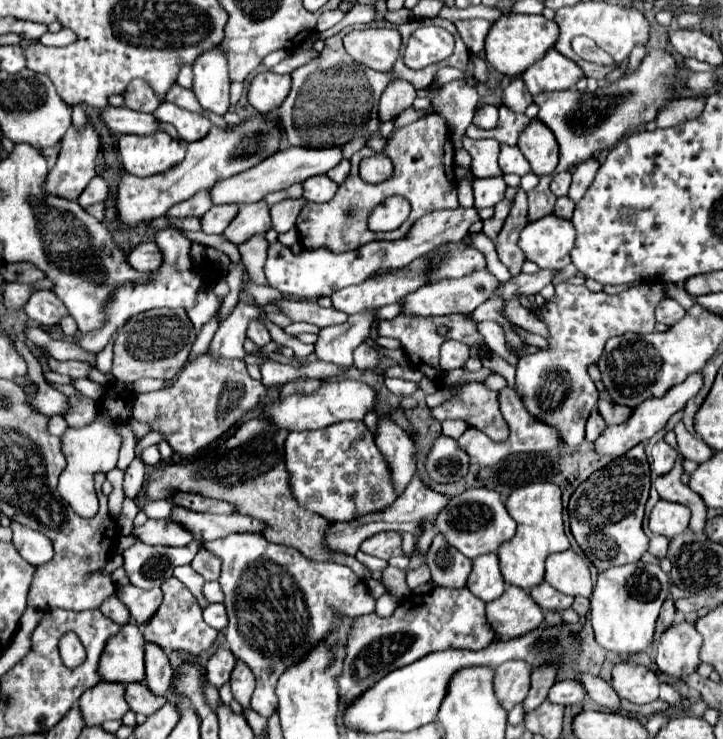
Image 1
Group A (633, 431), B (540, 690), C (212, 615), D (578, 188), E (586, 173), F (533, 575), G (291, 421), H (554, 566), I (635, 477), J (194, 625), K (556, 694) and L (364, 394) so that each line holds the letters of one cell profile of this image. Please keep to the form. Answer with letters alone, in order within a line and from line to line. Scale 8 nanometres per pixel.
A
B
C
D E
F
G L
H
I
J
K

